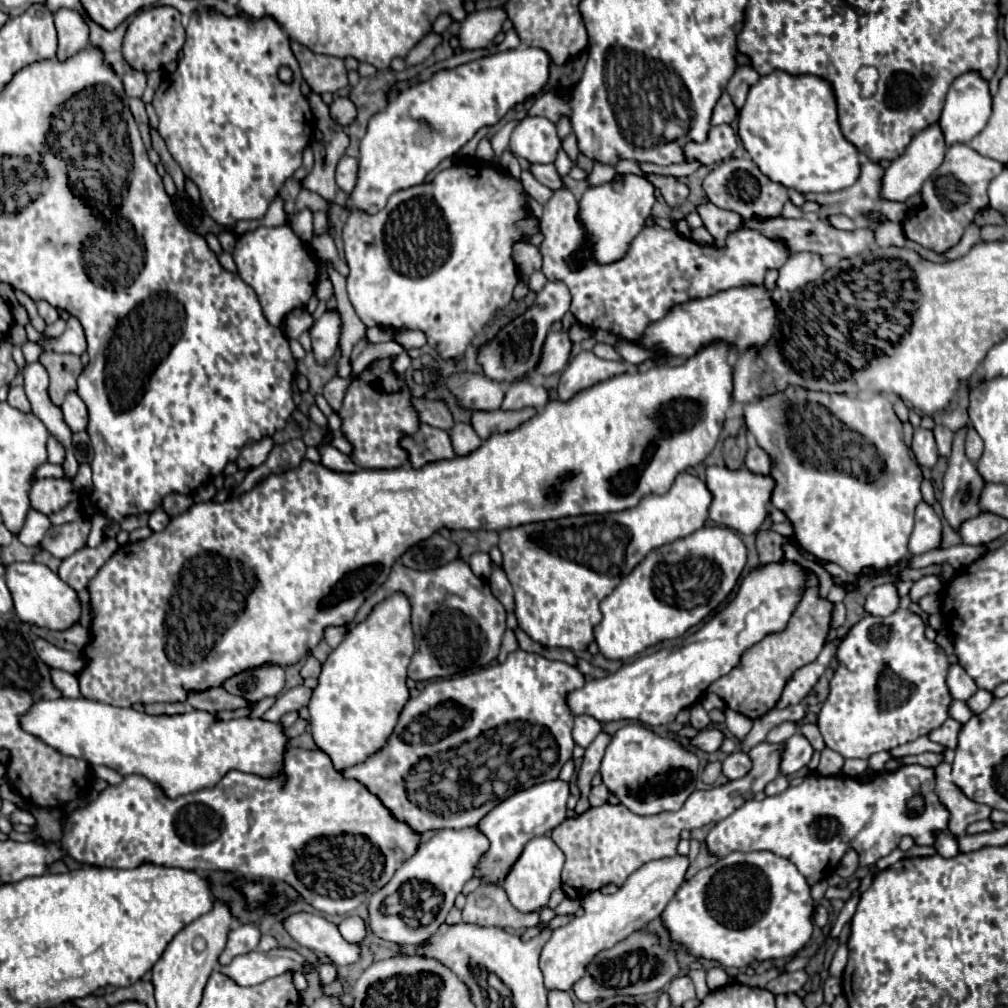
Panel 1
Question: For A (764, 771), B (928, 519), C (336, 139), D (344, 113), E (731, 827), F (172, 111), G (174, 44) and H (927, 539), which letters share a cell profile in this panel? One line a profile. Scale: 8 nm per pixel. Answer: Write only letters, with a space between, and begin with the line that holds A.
A
B H
C
D
E
F
G

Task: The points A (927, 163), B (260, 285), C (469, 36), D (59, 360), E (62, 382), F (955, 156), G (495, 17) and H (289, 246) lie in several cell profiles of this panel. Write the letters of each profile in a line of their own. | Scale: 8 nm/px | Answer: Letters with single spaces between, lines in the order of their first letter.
A
B H
C G
D E
F

